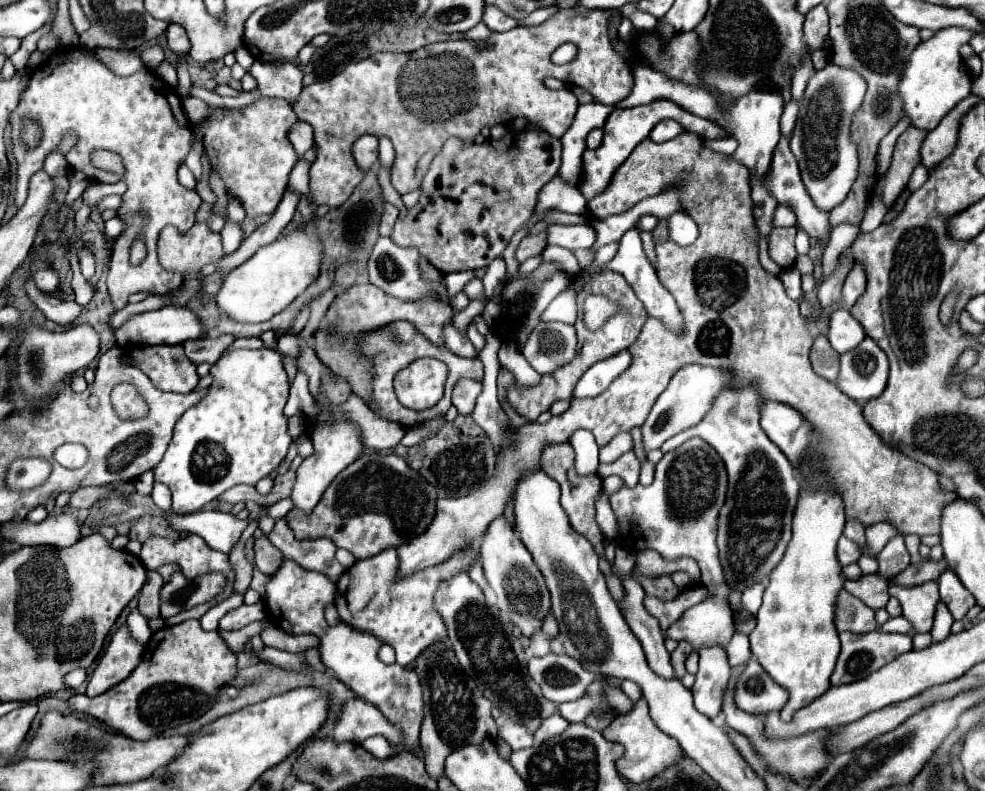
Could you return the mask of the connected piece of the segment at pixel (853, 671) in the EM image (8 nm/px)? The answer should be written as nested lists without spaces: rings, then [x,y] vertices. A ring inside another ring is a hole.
[[[874,630],[874,632],[868,632],[868,634],[842,632],[840,642],[842,642],[842,652],[838,656],[838,664],[834,668],[830,684],[846,684],[846,682],[860,680],[862,674],[876,672],[884,664],[898,658],[900,654],[912,650],[912,636],[908,636],[908,634],[884,634],[880,630]],[[872,658],[874,658],[874,662],[872,662]]]

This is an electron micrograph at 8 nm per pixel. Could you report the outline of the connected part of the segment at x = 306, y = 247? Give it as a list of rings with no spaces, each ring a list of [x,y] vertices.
[[[302,230],[280,236],[224,278],[222,288],[216,294],[216,304],[230,320],[242,324],[266,322],[288,308],[306,290],[306,286],[312,284],[318,274],[318,262],[320,242],[316,242],[314,236],[306,236]]]

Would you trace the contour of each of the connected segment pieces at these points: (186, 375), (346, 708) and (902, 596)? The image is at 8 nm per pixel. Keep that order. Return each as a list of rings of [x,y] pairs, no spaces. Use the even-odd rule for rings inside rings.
[[[138,346],[128,350],[124,360],[140,368],[160,390],[192,392],[192,388],[198,384],[196,366],[186,358],[182,346]]]
[[[348,700],[342,704],[340,718],[334,728],[334,738],[338,742],[354,740],[356,744],[364,742],[370,736],[384,736],[390,742],[400,742],[402,734],[388,720],[382,718],[380,710],[364,700]]]
[[[890,580],[888,584],[888,594],[898,598],[904,618],[912,624],[912,634],[918,632],[930,632],[932,622],[934,622],[934,610],[936,606],[932,602],[938,604],[940,596],[938,596],[938,582],[926,582],[920,586],[900,586],[894,580]]]

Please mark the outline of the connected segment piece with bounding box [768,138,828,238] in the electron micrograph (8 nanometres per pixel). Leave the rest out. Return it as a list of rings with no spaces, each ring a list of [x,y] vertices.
[[[780,138],[776,150],[774,150],[774,158],[772,158],[772,170],[770,170],[770,176],[768,176],[768,186],[772,186],[772,194],[774,198],[778,200],[778,204],[784,204],[788,206],[794,214],[796,214],[796,224],[810,236],[810,238],[822,238],[828,234],[828,212],[820,210],[810,194],[806,192],[804,184],[802,184],[802,178],[800,178],[800,170],[796,166],[796,160],[792,158],[792,152],[788,148],[788,140],[786,138]]]

